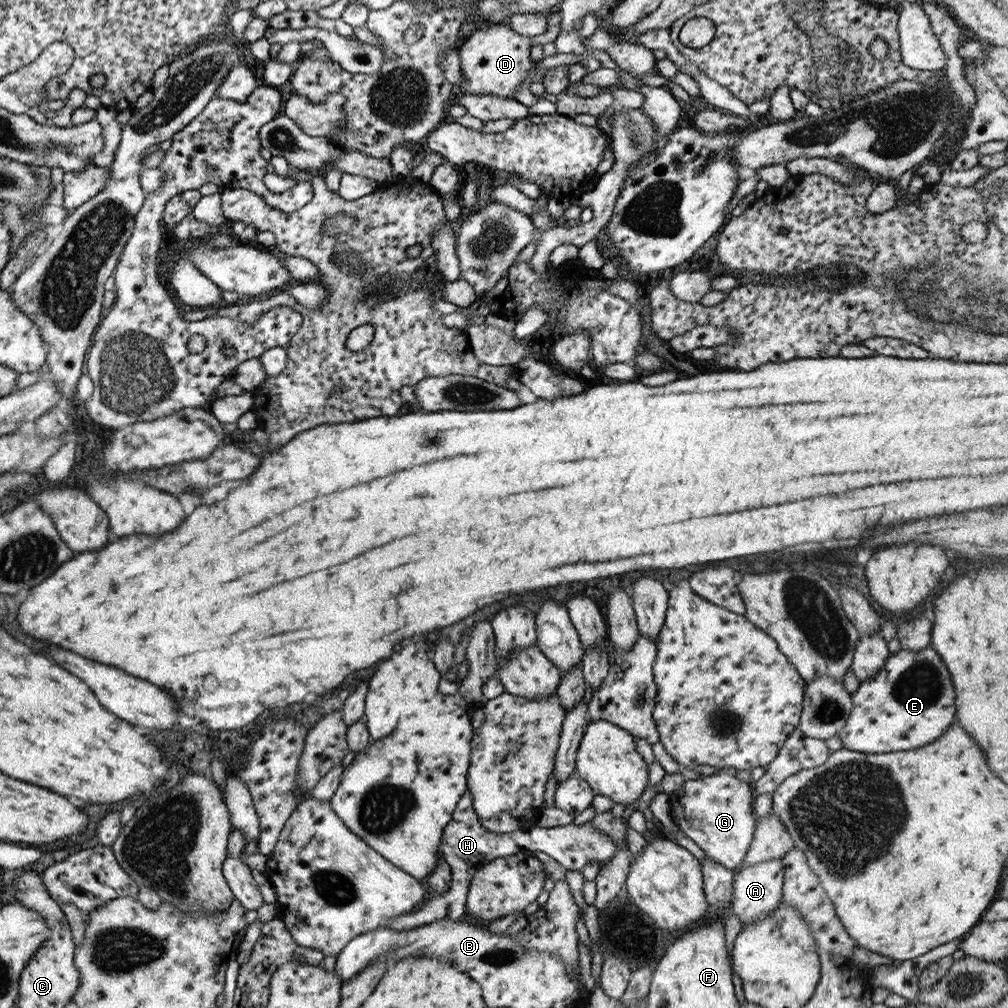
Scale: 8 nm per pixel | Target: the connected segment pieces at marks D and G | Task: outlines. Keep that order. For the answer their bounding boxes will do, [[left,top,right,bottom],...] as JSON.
[[457,23,531,100],[668,769,756,870]]

